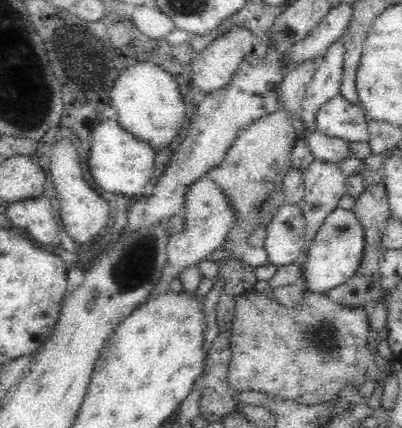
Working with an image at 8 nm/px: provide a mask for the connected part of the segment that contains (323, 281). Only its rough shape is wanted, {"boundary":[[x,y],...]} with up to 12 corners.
{"boundary":[[353,210],[325,218],[301,271],[325,294],[361,265],[365,230]]}

